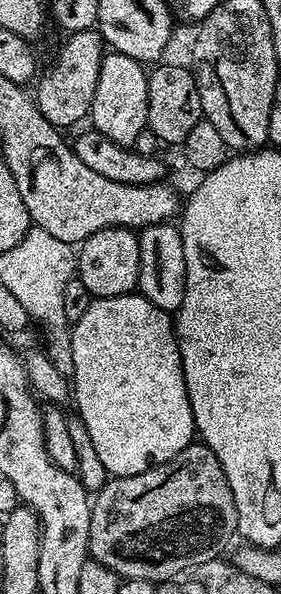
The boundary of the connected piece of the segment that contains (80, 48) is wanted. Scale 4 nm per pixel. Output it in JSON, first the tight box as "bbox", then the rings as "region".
{"bbox":[34,28,106,130],"region":[[[91,28],[71,33],[67,39],[68,41],[61,46],[56,61],[45,72],[43,69],[34,88],[34,99],[46,122],[61,130],[69,130],[68,128],[74,127],[79,120],[89,119],[94,102],[94,90],[98,90],[98,74],[106,51],[104,39],[99,31]]]}

